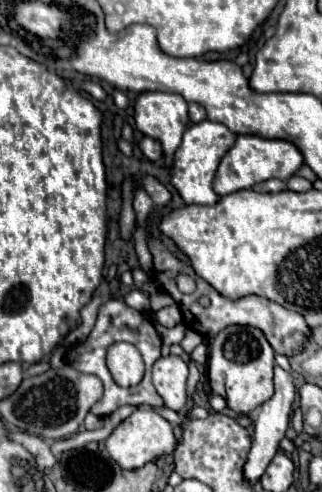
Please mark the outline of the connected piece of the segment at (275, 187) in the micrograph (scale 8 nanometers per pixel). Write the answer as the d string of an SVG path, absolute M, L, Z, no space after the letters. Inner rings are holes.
M270 179L270 181L264 181L264 183L256 185L254 189L260 191L260 193L280 193L280 191L286 189L286 183L280 181L280 179Z

